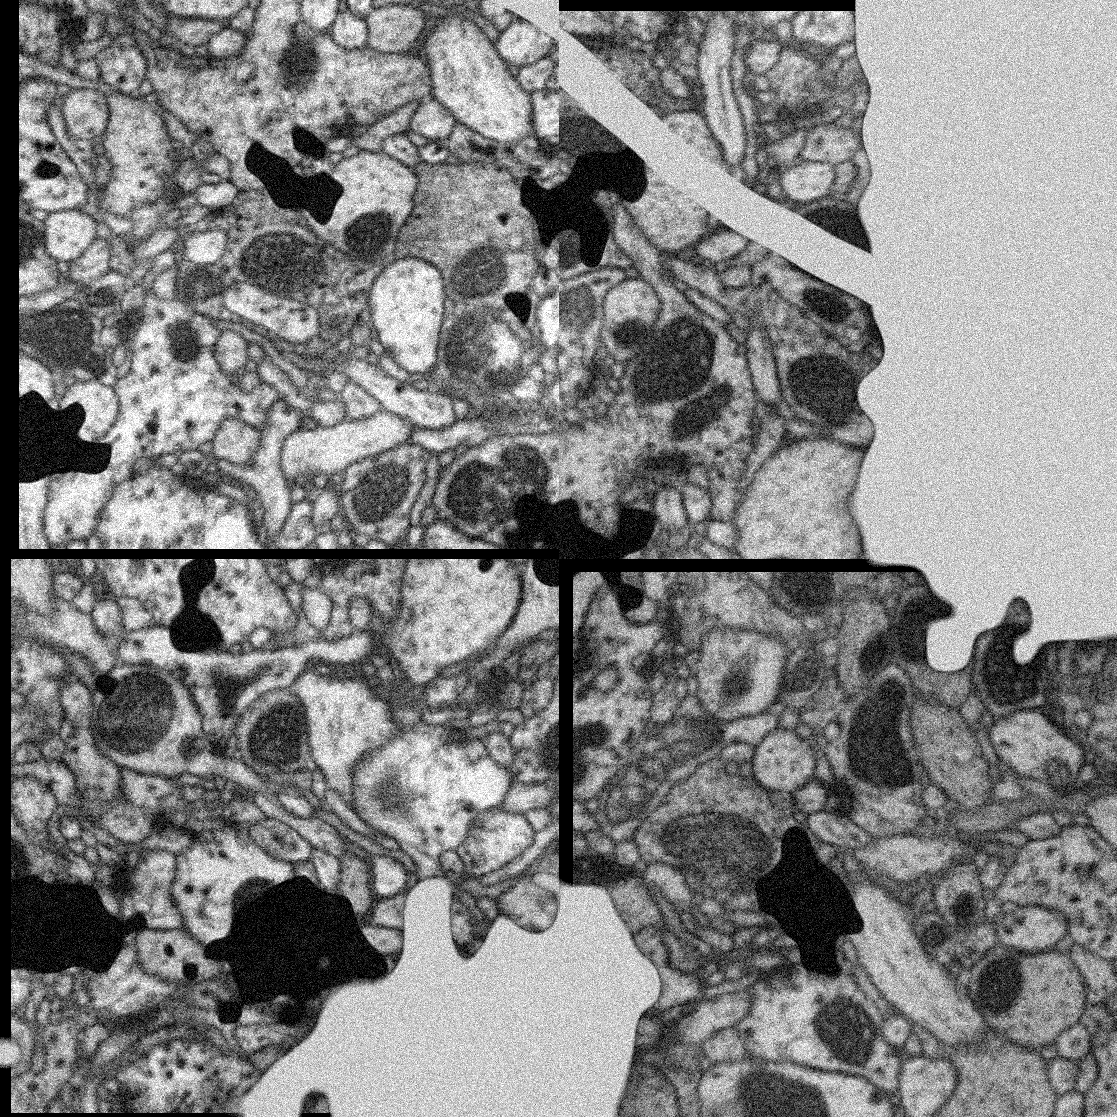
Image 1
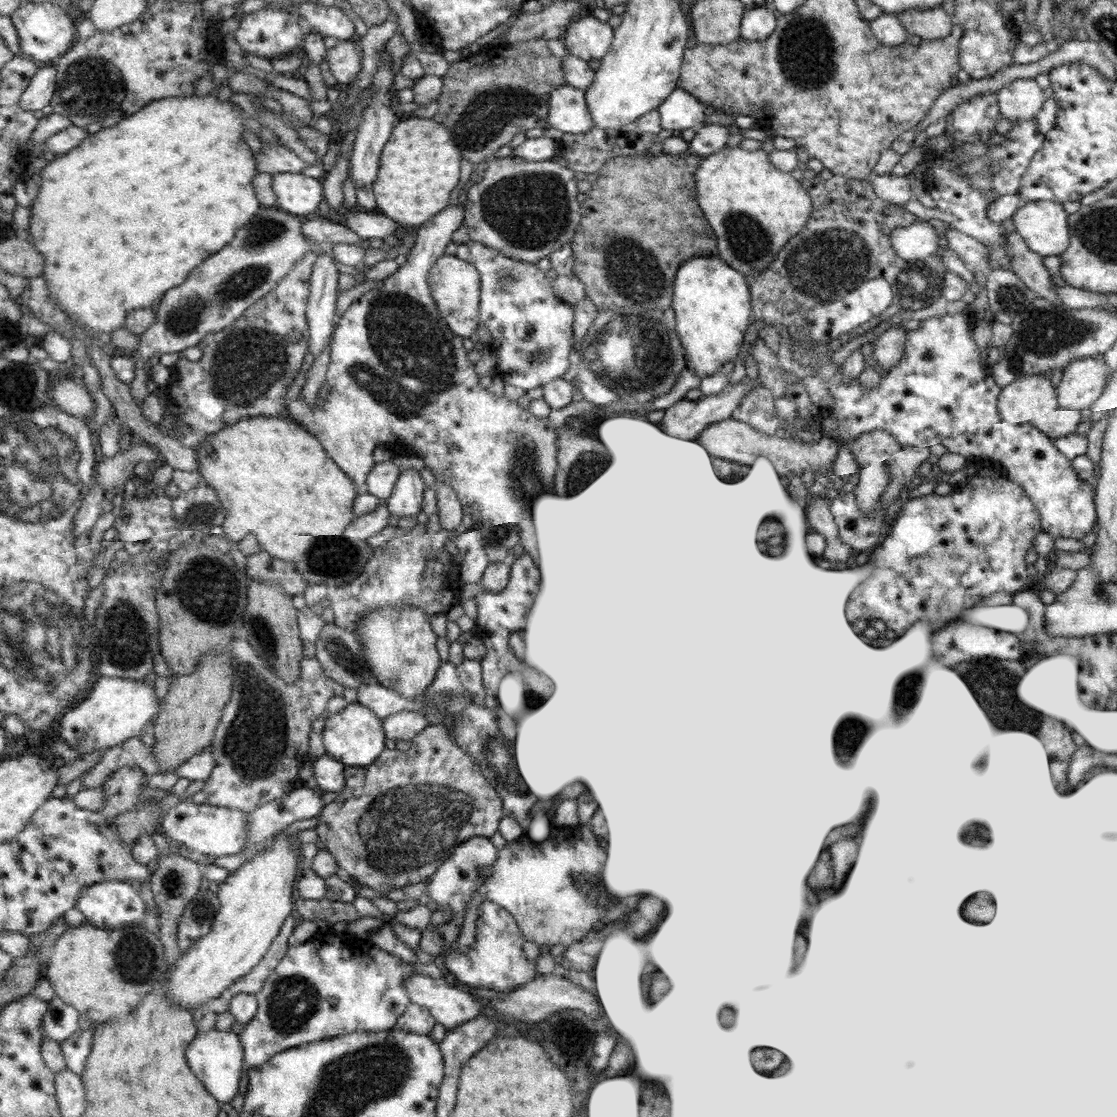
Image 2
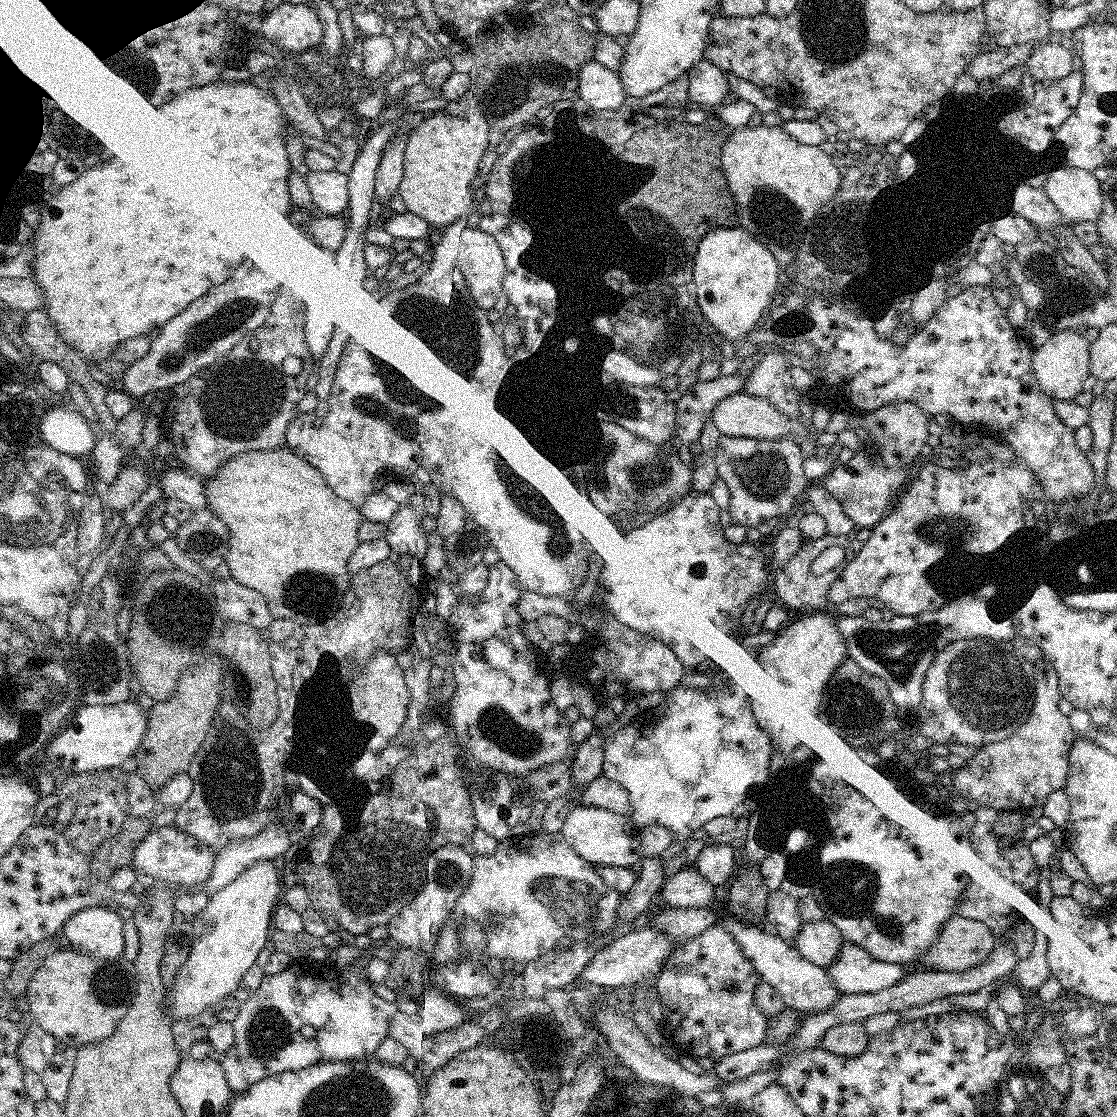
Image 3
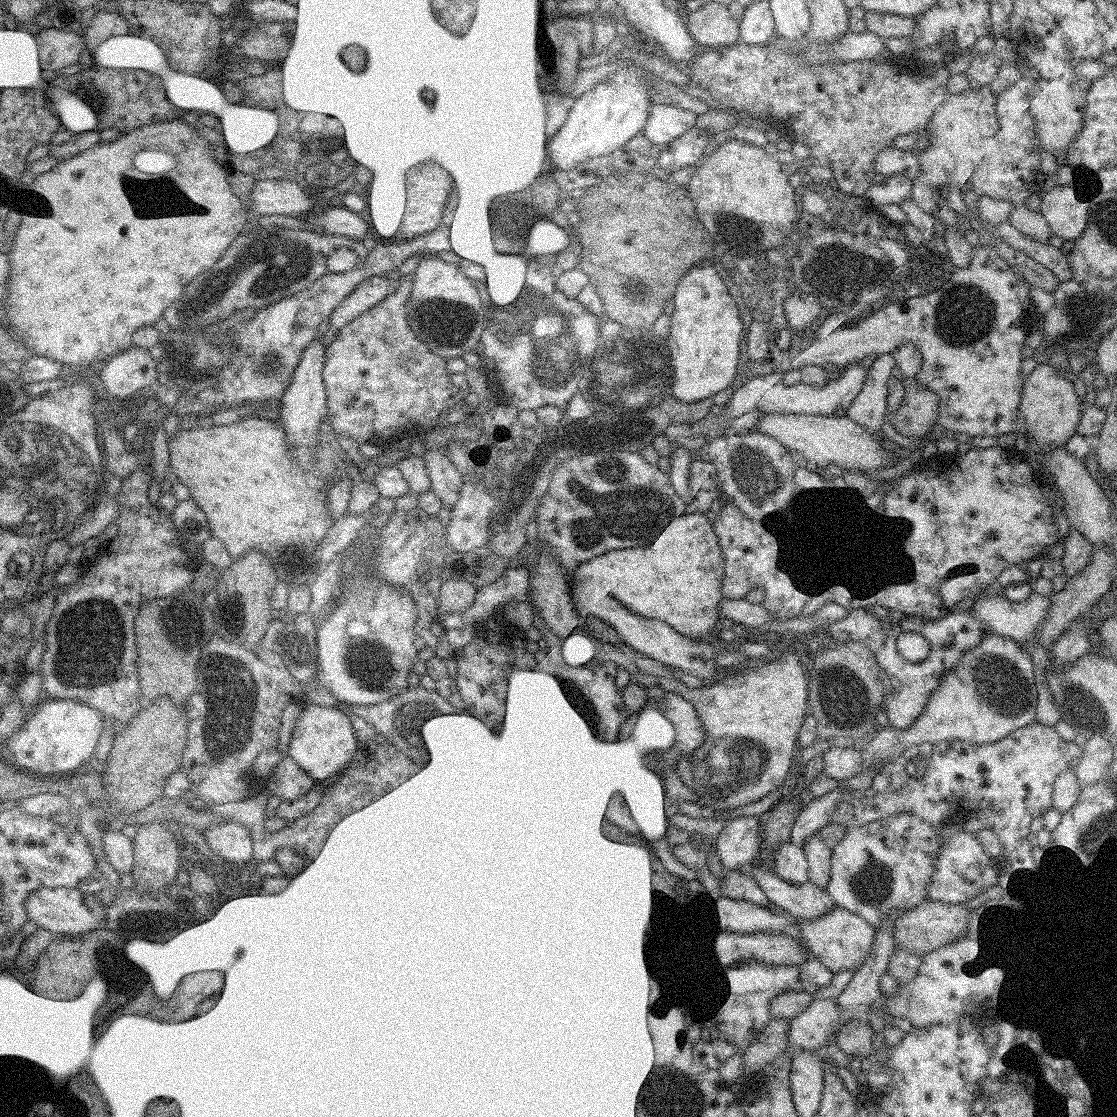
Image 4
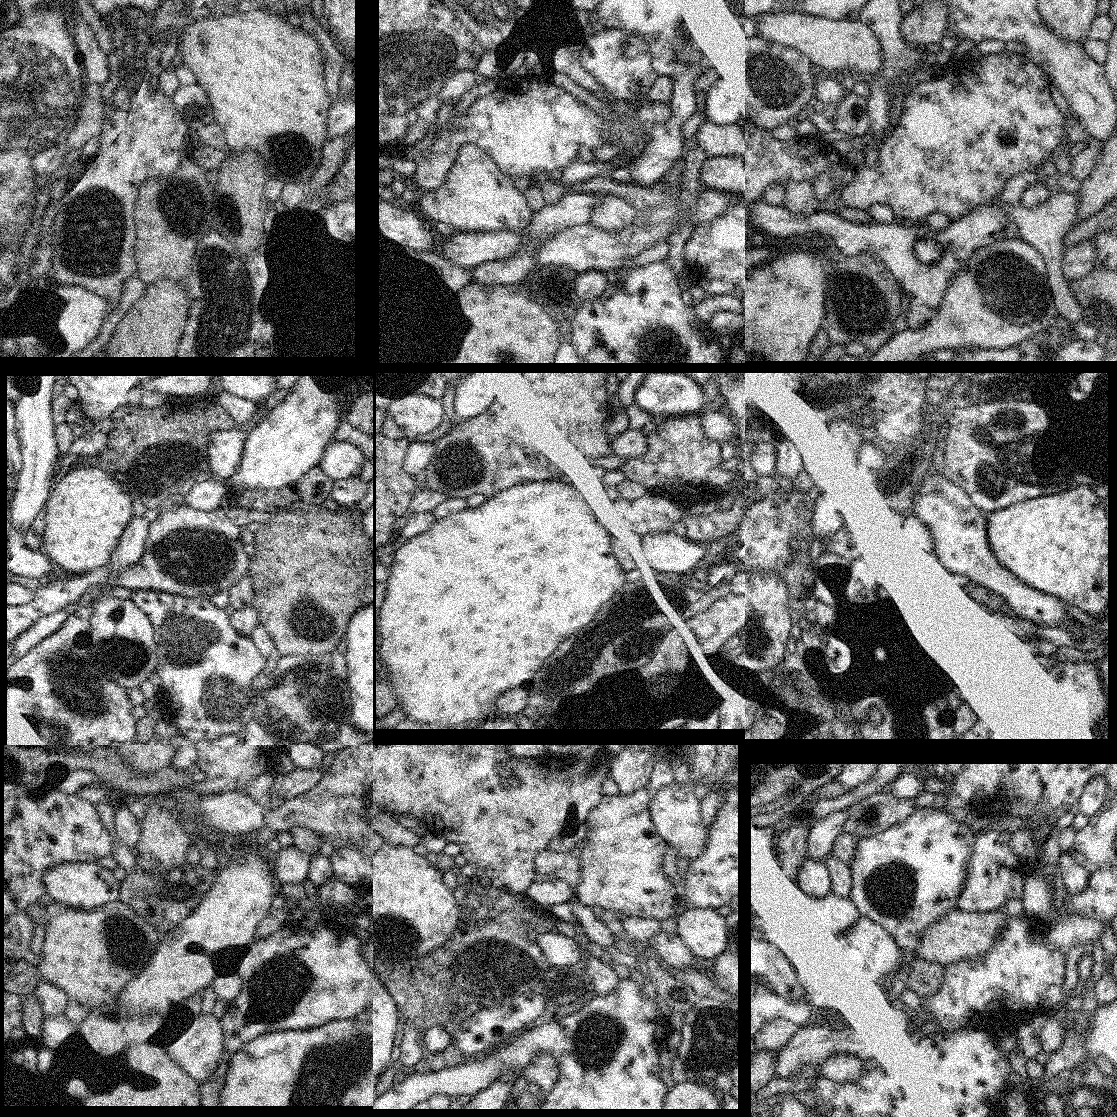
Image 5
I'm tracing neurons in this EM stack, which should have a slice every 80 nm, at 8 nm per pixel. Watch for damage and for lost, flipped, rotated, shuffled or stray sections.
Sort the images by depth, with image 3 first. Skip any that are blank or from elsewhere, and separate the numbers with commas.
3, 2, 1, 5, 4

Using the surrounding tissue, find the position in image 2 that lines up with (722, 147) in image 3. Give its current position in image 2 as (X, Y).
(697, 176)

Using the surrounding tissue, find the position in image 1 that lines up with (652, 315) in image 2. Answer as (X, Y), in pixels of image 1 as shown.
(464, 311)

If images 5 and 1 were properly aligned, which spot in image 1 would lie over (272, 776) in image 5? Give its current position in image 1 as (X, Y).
(847, 818)

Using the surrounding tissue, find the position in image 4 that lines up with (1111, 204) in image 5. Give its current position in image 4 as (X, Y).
(1096, 602)

